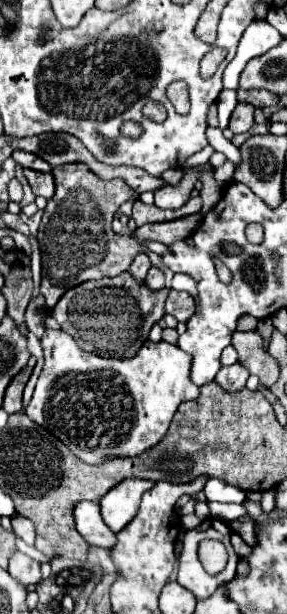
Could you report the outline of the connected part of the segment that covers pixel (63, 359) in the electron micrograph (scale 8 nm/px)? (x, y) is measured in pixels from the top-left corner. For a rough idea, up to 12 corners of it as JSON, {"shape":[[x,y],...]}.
{"shape":[[41,337],[25,413],[81,461],[157,445],[199,397],[193,357],[101,359]]}

